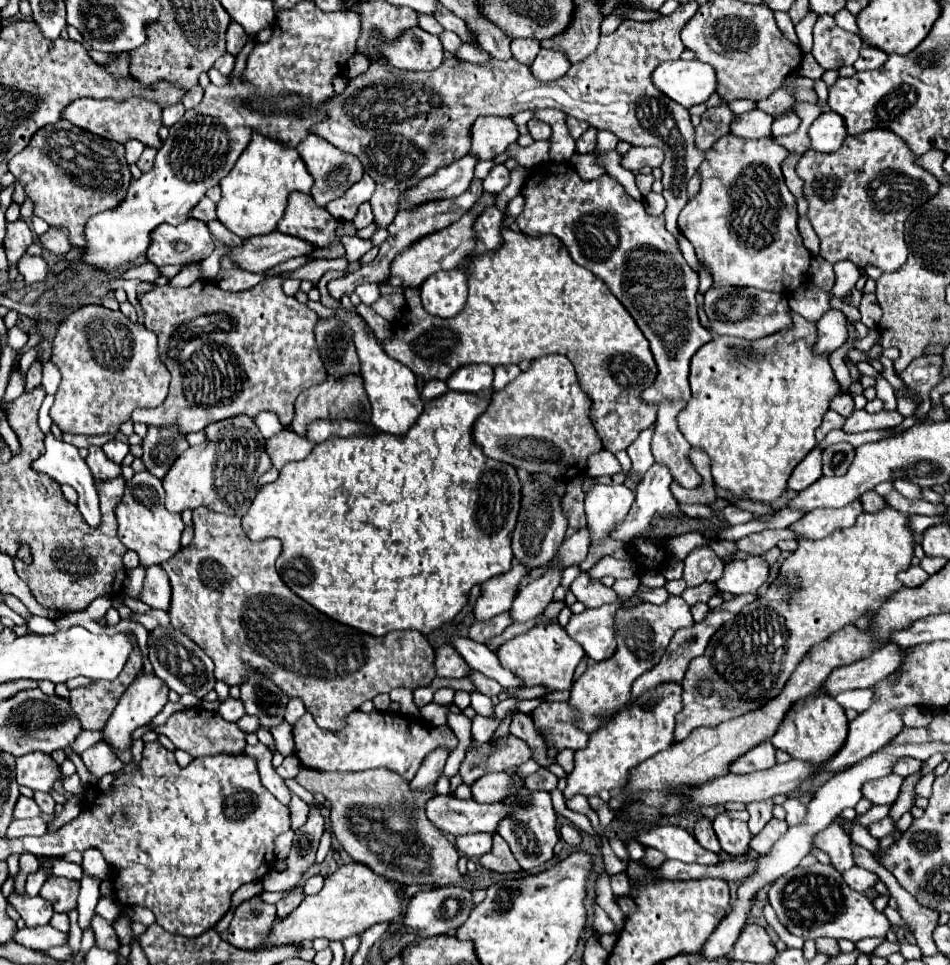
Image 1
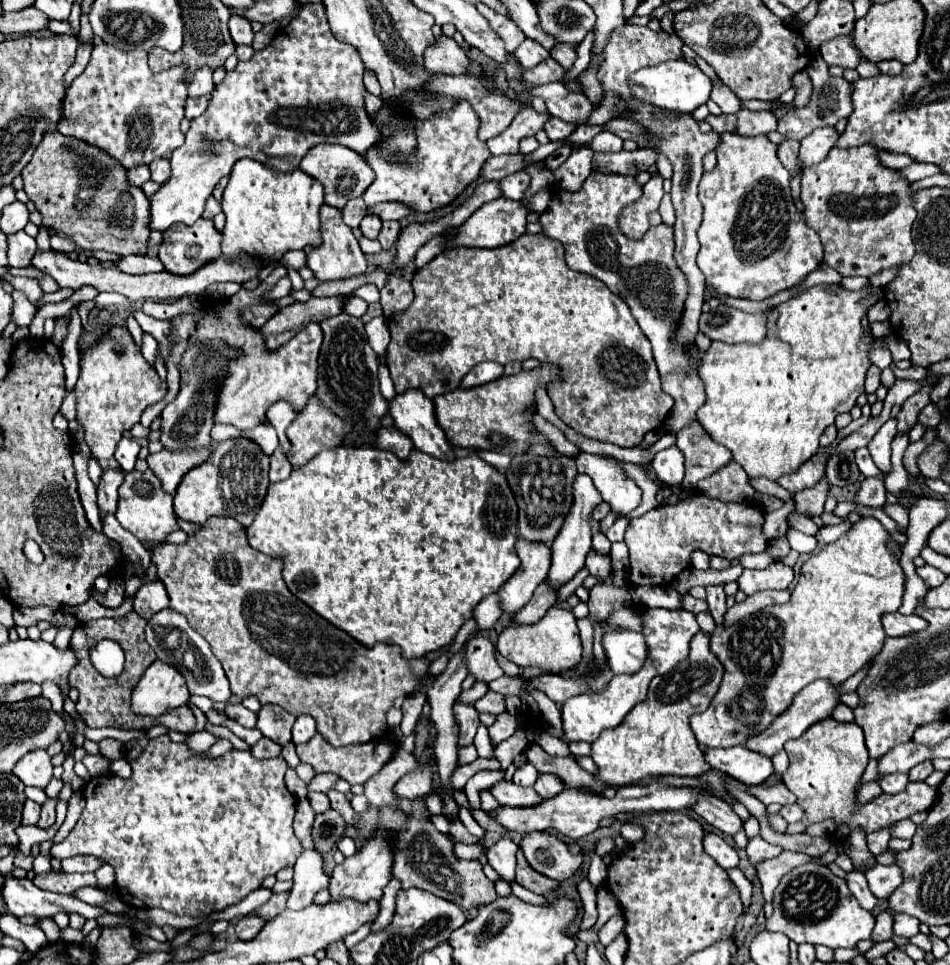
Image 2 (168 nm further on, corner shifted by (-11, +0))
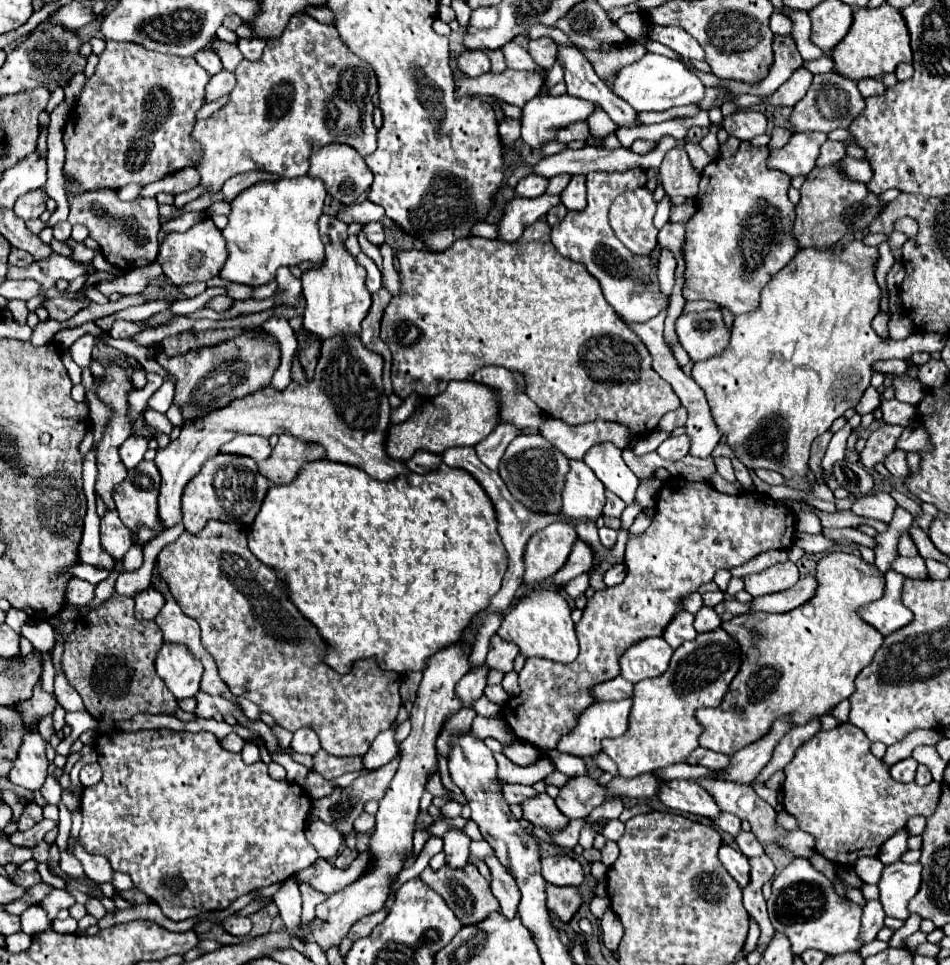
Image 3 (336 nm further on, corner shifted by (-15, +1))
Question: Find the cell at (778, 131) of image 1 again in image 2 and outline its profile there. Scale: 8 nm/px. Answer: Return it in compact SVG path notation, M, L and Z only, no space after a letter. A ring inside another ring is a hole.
M814 54L812 64L808 64L806 72L810 74L810 80L812 80L812 86L814 86L810 102L804 108L792 108L790 112L786 112L778 120L778 128L776 128L782 136L794 138L794 140L802 140L804 136L808 136L816 128L836 126L838 120L848 118L852 114L852 82L848 82L844 76L840 76L840 78L830 76L828 64L824 64L820 54Z

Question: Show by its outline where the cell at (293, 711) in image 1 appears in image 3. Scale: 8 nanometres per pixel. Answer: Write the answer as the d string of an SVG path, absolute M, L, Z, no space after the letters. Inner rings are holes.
M302 727L294 733L294 739L292 739L292 749L296 749L296 753L308 753L308 755L314 755L316 751L320 751L320 741L318 741L318 735L308 729L308 727Z

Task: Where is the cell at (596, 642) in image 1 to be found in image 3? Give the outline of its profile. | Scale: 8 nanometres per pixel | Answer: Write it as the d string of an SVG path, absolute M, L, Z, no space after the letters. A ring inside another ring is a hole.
M648 637L630 645L620 657L620 675L630 683L658 677L668 669L674 649L662 637Z

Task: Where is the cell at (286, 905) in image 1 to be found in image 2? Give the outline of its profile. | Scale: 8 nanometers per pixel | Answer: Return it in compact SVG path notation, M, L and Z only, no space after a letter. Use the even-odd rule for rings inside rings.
M304 850L294 864L294 878L292 878L288 908L302 910L312 904L316 892L326 890L330 884L330 876L324 872L322 854L316 850Z

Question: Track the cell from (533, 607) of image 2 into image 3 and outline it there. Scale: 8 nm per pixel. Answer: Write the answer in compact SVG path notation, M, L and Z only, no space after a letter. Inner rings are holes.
M578 539L578 541L574 543L574 549L572 549L568 561L566 561L564 567L554 575L554 587L564 589L564 585L566 585L570 579L574 579L574 577L578 577L578 575L584 575L584 573L590 573L590 571L594 569L592 559L594 559L592 549L588 549L588 545L584 545L584 541Z

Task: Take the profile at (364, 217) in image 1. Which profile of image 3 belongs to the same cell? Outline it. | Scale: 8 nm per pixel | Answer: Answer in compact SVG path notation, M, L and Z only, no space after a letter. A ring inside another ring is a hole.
M368 223L368 225L364 225L364 235L370 243L382 245L384 243L384 225L382 223Z

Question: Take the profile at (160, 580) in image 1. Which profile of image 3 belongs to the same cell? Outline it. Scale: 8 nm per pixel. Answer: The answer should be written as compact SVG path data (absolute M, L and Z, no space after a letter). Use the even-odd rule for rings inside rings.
M152 587L138 593L134 601L136 601L136 619L154 619L160 607L164 605L164 597Z

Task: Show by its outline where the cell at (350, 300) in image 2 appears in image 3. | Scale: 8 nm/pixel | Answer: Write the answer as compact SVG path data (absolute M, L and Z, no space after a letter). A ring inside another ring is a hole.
M322 215L318 225L322 243L326 245L326 259L320 267L302 275L302 293L306 297L306 311L302 317L304 329L312 333L316 331L322 339L336 333L360 333L360 323L372 305L372 295L364 287L366 269L360 267L344 247L344 239L348 239L348 225L344 221L332 215Z

